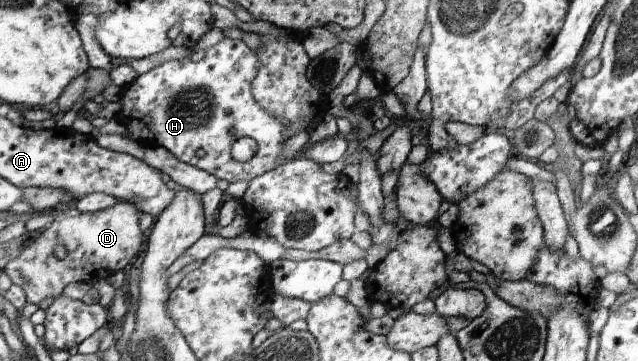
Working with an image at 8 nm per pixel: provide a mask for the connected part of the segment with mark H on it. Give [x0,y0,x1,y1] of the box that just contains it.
[116,38,284,184]

